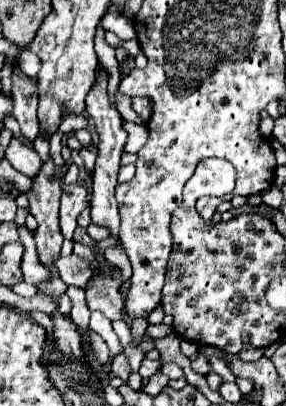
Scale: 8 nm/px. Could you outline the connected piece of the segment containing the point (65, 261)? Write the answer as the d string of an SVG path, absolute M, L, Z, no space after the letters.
M77 255L57 257L57 259L53 261L53 265L57 267L59 277L61 277L67 285L79 285L79 287L85 287L87 279L91 277L89 265L87 265L83 259L79 259Z

